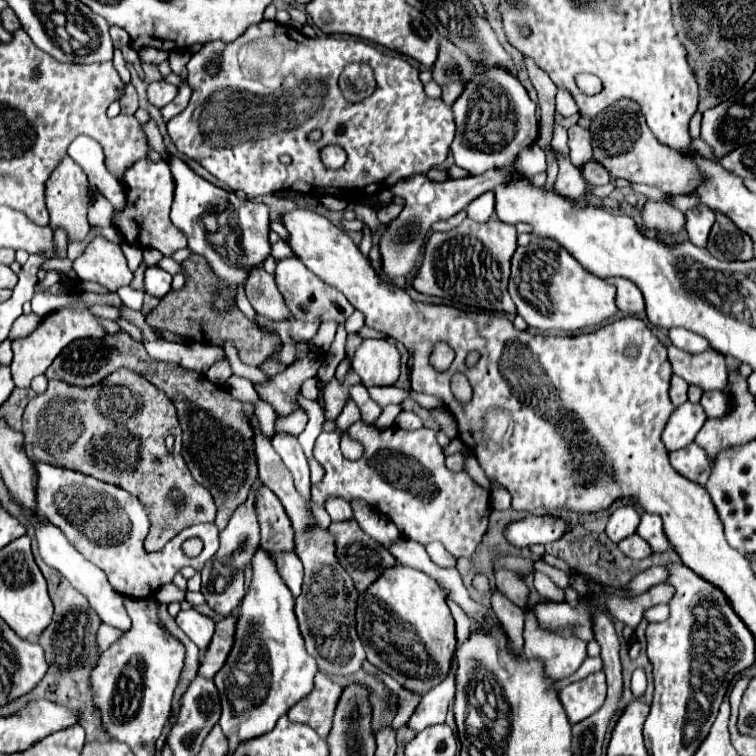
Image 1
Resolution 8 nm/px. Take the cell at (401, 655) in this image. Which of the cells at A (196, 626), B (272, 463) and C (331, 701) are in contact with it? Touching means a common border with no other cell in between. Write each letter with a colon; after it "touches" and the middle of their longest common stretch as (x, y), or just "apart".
A: apart
B: touches (356, 623)
C: apart

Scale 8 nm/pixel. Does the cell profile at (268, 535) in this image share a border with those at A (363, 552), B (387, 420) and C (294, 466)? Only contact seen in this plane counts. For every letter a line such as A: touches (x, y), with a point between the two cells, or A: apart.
A: apart
B: apart
C: apart

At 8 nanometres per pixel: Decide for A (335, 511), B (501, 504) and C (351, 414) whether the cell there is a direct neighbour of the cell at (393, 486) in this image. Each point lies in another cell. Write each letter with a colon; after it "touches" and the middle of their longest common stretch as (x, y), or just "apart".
A: touches (337, 497)
B: touches (489, 500)
C: touches (350, 425)

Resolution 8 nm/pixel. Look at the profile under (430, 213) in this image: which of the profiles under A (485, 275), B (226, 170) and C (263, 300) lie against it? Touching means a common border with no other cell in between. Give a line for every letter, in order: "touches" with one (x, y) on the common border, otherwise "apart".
A: touches (420, 255)
B: touches (407, 177)
C: apart

